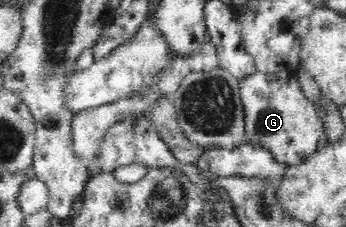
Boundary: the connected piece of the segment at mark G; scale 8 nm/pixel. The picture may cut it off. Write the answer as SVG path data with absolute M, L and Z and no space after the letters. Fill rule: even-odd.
M257 71L239 82L241 100L245 111L246 140L273 151L279 161L288 162L289 166L299 164L309 155L315 153L319 138L325 135L321 115L317 113L314 102L309 101L303 95L299 84L301 82L297 80L297 77L287 71L277 71L271 74Z

